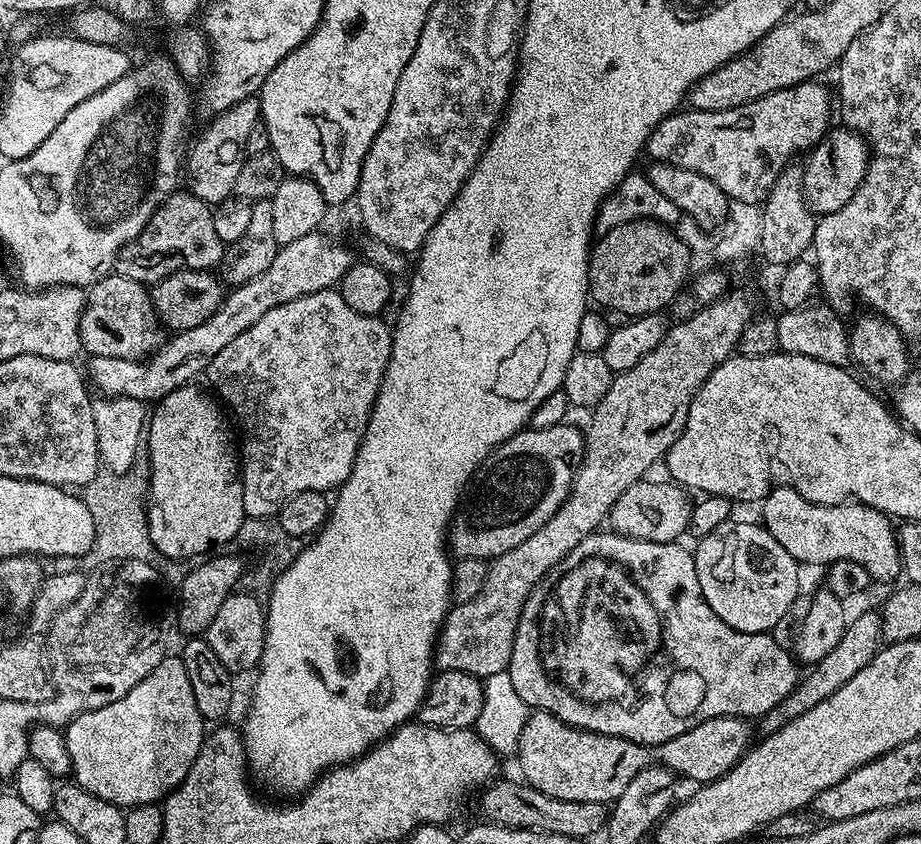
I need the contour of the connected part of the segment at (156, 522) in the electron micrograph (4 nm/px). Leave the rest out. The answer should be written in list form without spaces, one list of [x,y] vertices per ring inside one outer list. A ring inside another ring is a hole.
[[[196,386],[174,389],[159,400],[153,412],[151,409],[146,424],[148,460],[152,463],[152,481],[148,484],[148,492],[152,497],[148,504],[146,500],[148,529],[154,546],[172,562],[184,560],[187,556],[200,558],[211,553],[215,544],[224,544],[232,539],[235,541],[246,519],[242,502],[244,481],[238,448],[232,445],[228,424],[220,413],[221,405],[205,392],[199,392]]]

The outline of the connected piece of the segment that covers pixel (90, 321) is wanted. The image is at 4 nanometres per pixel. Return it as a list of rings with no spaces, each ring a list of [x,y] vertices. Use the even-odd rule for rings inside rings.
[[[109,274],[86,292],[84,313],[80,319],[80,343],[89,357],[126,358],[144,360],[161,347],[162,325],[156,317],[152,293],[128,276]]]

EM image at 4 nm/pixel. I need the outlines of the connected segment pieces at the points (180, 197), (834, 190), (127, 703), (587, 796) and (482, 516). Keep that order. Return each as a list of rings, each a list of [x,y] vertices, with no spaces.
[[[187,190],[173,192],[165,204],[152,215],[147,228],[140,236],[138,247],[141,262],[148,264],[150,271],[161,271],[160,273],[165,270],[179,272],[182,268],[212,270],[226,255],[226,245],[214,231],[212,208]]]
[[[847,126],[839,127],[833,127],[828,135],[807,153],[808,164],[803,165],[804,197],[812,211],[820,216],[842,210],[842,206],[846,206],[846,202],[854,198],[868,169],[870,148],[865,137]]]
[[[169,654],[165,660],[158,662],[158,666],[154,666],[154,670],[150,674],[146,674],[146,678],[142,678],[142,682],[138,682],[138,686],[134,686],[134,690],[130,690],[130,694],[126,694],[126,698],[118,698],[118,702],[110,702],[110,706],[102,706],[98,710],[83,712],[81,716],[76,716],[66,725],[64,745],[67,746],[70,754],[71,775],[74,777],[75,783],[90,790],[90,794],[98,794],[98,798],[106,798],[106,802],[116,804],[125,810],[132,808],[135,804],[154,804],[163,801],[183,782],[186,774],[190,774],[190,766],[194,766],[200,748],[206,739],[204,727],[206,727],[206,721],[194,702],[194,690],[190,690],[190,674],[186,674],[183,659],[179,655]]]
[[[533,711],[521,732],[518,757],[523,779],[533,788],[554,798],[574,802],[614,802],[630,786],[634,776],[649,767],[649,749],[621,736],[607,736],[605,732],[588,732],[562,722],[548,712]]]
[[[557,422],[549,428],[525,427],[524,431],[514,433],[507,442],[498,445],[476,469],[466,492],[466,502],[459,505],[456,515],[452,517],[451,551],[460,558],[473,556],[479,560],[491,561],[506,554],[506,550],[514,550],[514,546],[522,546],[522,542],[526,542],[530,534],[542,530],[542,526],[546,526],[546,522],[554,518],[554,514],[572,493],[572,484],[576,479],[585,445],[585,433],[564,422]]]

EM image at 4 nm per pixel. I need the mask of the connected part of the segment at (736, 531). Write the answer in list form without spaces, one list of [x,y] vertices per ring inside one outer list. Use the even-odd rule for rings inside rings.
[[[732,519],[718,526],[718,530],[699,537],[697,544],[700,545],[694,548],[694,555],[698,586],[702,586],[702,594],[710,610],[714,610],[722,622],[734,626],[734,630],[771,633],[772,627],[791,610],[792,603],[800,592],[801,569],[797,560],[786,554],[786,550],[782,550],[782,546],[778,546],[778,542],[774,542],[772,535],[760,524],[743,524]]]

